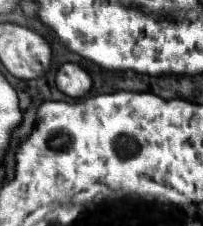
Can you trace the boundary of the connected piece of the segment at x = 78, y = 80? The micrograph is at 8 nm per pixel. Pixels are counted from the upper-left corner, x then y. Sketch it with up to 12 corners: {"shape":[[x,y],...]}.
{"shape":[[64,63],[56,87],[68,97],[90,91],[90,75],[76,63]]}

